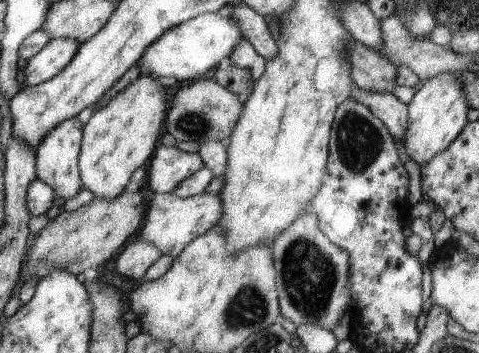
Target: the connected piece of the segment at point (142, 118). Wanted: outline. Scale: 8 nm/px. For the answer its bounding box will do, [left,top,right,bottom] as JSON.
[80,75,167,200]

